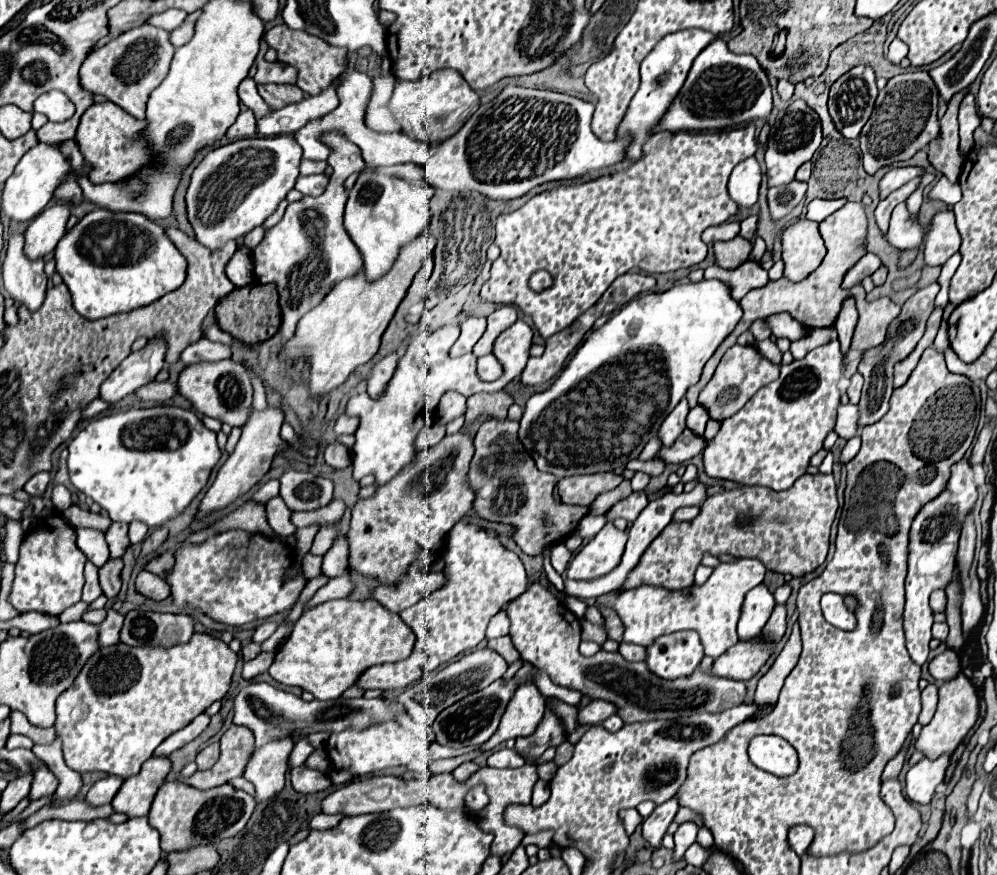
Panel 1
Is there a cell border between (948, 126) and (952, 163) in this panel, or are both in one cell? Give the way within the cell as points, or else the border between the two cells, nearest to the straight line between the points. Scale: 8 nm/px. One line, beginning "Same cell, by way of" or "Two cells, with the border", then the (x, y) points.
Same cell, by way of (948, 142)

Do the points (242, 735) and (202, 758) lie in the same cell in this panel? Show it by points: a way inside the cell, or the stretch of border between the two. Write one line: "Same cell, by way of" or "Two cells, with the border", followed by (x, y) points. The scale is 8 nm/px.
Two cells, with the border (198, 771), (209, 770), (218, 761), (219, 742)

